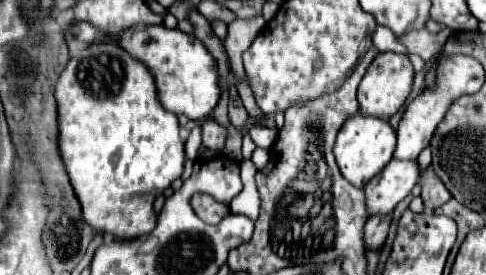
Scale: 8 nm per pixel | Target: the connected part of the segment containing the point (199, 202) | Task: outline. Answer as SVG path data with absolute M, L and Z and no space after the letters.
M197 194L197 198L193 198L191 204L197 210L197 216L201 220L207 220L207 218L223 218L229 212L229 206L227 204L219 204L211 196L203 196L203 194Z

